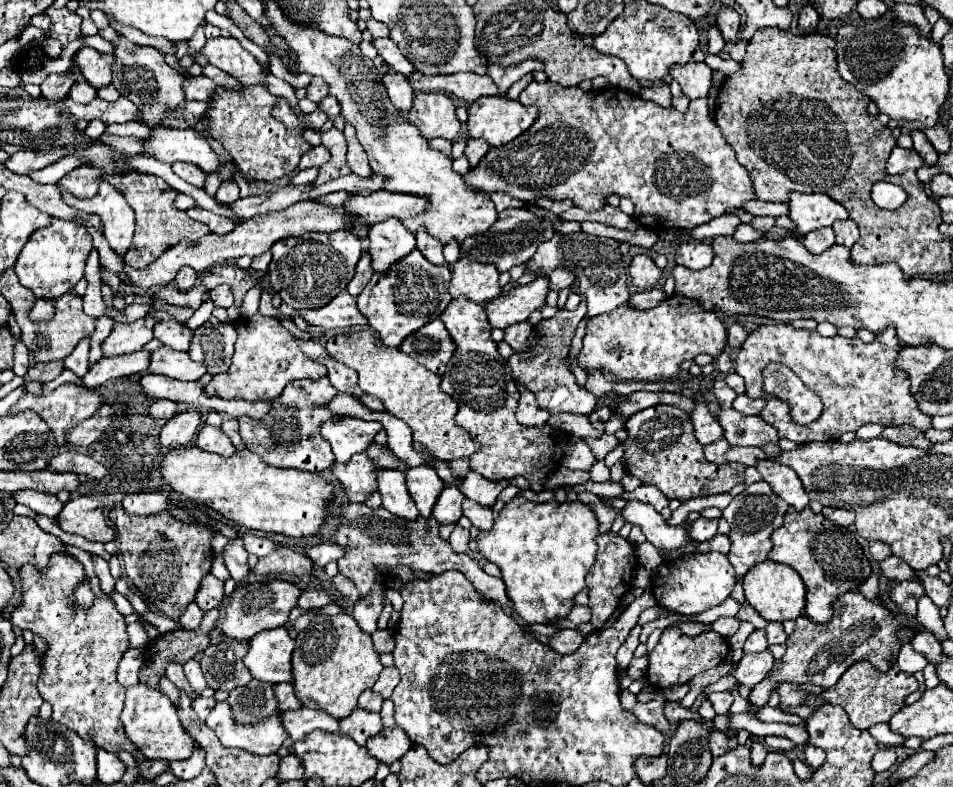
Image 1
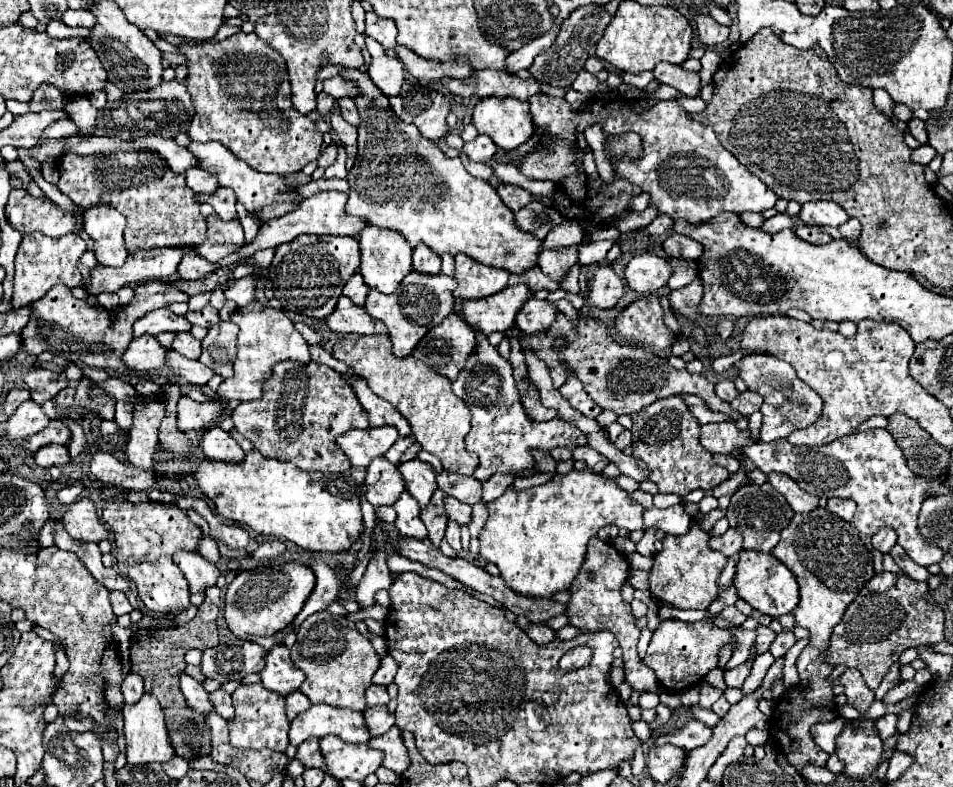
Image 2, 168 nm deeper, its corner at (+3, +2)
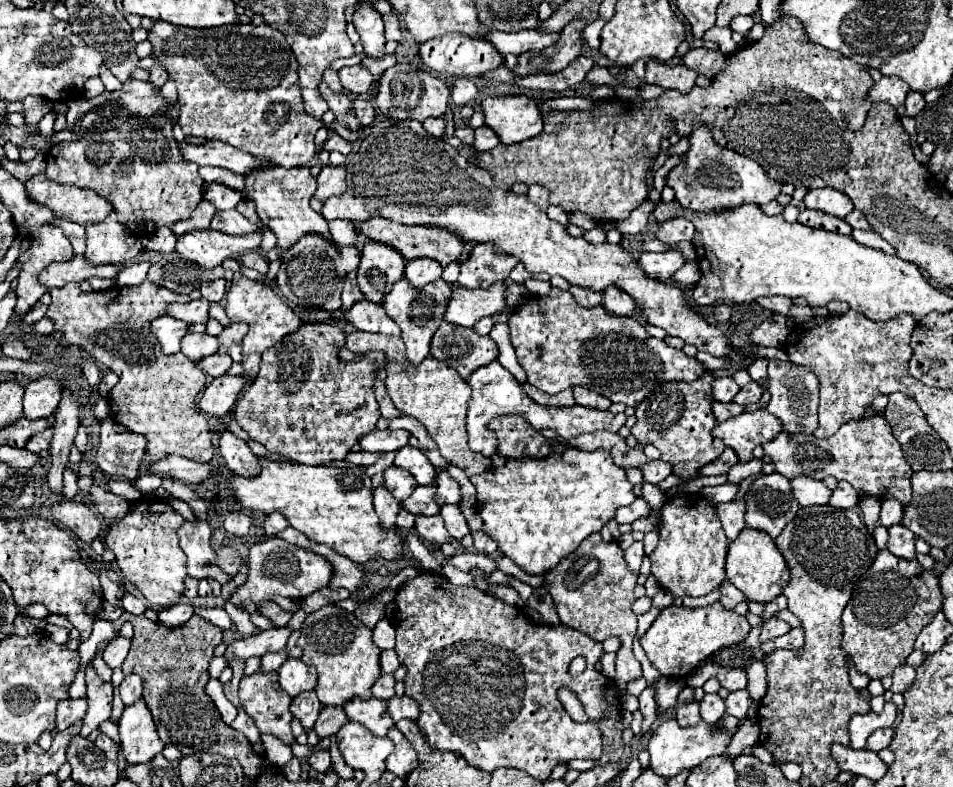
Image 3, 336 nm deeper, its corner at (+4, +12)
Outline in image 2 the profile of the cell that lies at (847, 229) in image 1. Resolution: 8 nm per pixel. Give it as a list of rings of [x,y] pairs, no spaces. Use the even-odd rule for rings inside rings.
[[[851,218],[851,220],[845,222],[843,226],[839,226],[839,230],[841,230],[841,234],[843,234],[845,238],[857,238],[857,230],[861,230],[861,222],[859,222],[857,218]]]

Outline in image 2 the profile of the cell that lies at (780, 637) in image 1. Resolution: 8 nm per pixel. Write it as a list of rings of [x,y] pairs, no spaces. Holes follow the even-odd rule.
[[[791,630],[781,632],[781,634],[777,634],[777,638],[775,638],[775,642],[771,644],[769,652],[773,654],[773,658],[783,658],[785,652],[787,652],[795,642],[797,642],[797,638],[795,638],[795,634],[793,634]]]

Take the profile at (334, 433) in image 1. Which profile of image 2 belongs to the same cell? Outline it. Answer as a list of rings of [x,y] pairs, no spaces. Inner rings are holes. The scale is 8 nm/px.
[[[381,426],[371,430],[349,430],[337,438],[339,448],[349,456],[353,466],[367,468],[369,462],[377,456],[383,456],[395,442],[399,434],[393,426]]]

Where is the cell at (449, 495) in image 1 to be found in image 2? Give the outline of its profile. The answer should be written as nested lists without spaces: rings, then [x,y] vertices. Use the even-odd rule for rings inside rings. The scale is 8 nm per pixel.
[[[443,490],[433,492],[431,502],[421,508],[421,520],[425,522],[427,530],[429,530],[429,540],[433,542],[433,546],[439,548],[439,542],[443,540],[445,534],[445,526],[447,526],[447,516],[445,516],[445,506],[443,506]]]

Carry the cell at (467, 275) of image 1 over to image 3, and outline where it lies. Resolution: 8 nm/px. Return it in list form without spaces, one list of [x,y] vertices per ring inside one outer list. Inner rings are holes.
[[[478,244],[468,260],[460,264],[458,284],[464,288],[490,288],[494,282],[508,280],[510,270],[518,264],[514,256],[494,254],[492,244]]]

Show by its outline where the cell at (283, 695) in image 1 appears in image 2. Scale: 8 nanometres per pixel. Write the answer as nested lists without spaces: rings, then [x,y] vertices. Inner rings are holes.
[[[299,690],[293,692],[293,694],[289,694],[287,696],[287,718],[293,720],[297,714],[305,712],[309,706],[311,706],[309,698],[305,698],[305,694],[301,694]]]

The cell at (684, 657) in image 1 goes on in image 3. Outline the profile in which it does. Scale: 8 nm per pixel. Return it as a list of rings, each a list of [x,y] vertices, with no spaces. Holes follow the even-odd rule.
[[[720,602],[706,608],[682,608],[668,606],[660,612],[660,616],[652,622],[648,632],[640,638],[640,644],[652,662],[652,666],[668,676],[668,678],[688,678],[690,672],[718,650],[738,644],[750,632],[750,624],[746,616],[736,614],[734,610],[726,610]]]

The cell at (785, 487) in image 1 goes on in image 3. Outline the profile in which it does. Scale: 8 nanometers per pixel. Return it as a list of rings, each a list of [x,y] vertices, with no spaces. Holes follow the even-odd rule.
[[[796,476],[790,480],[792,494],[798,504],[802,506],[814,506],[814,504],[828,504],[832,490],[824,486],[820,480],[812,480],[808,476]]]

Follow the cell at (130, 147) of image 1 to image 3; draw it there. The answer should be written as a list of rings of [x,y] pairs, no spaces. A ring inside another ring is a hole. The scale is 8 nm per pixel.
[[[208,140],[206,144],[180,142],[178,148],[186,162],[194,162],[198,166],[220,166],[220,168],[228,168],[236,174],[248,174],[252,168],[270,166],[264,160],[256,160],[248,152],[240,152],[232,146],[228,146],[224,142],[216,142],[216,140]]]

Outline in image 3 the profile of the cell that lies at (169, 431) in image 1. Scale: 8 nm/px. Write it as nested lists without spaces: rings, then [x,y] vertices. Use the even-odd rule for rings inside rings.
[[[238,376],[214,378],[198,402],[200,412],[208,412],[210,416],[224,416],[236,404],[238,394],[244,390],[244,384],[246,380],[240,380]]]

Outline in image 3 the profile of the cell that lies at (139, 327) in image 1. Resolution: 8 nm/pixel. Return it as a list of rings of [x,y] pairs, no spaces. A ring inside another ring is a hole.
[[[200,298],[194,302],[186,302],[186,304],[168,304],[166,314],[176,320],[190,322],[190,324],[196,324],[196,322],[204,324],[208,320],[208,302]]]

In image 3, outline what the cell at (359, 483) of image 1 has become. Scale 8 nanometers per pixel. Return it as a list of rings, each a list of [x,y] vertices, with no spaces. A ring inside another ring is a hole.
[[[392,464],[384,470],[384,486],[392,492],[398,502],[404,502],[414,492],[416,480],[412,480],[412,474],[408,474],[404,468]]]

